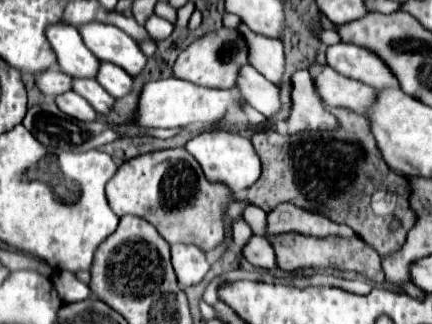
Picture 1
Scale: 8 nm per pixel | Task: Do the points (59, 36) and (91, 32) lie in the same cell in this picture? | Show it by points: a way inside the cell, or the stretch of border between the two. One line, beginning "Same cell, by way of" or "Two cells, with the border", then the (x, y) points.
Two cells, with the border (78, 28), (85, 45), (102, 62)

